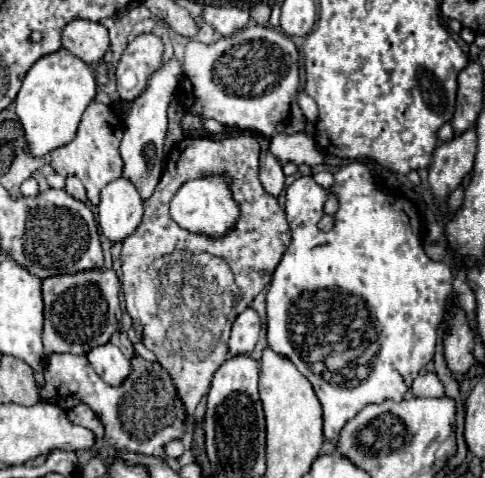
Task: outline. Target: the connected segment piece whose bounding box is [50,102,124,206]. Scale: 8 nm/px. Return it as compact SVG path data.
M92 102L88 106L88 110L84 112L82 122L80 122L78 132L72 138L72 142L50 152L50 156L52 156L50 166L54 168L54 172L58 172L62 176L68 176L68 174L78 176L86 188L88 202L92 206L98 206L102 188L108 182L122 176L124 160L120 160L120 140L122 140L122 130L118 134L118 122L116 122L112 110L100 102Z

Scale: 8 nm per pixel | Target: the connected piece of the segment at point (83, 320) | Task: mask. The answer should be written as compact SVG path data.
M94 268L76 274L50 276L42 282L44 294L44 334L42 342L46 352L74 352L86 354L88 350L106 344L122 326L120 310L120 282L116 270Z

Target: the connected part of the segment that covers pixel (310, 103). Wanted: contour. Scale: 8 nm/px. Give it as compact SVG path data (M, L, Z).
M300 92L298 94L298 104L300 104L300 108L302 108L302 112L304 112L308 122L316 122L318 120L320 112L318 112L318 104L314 102L314 98L310 98L306 92Z

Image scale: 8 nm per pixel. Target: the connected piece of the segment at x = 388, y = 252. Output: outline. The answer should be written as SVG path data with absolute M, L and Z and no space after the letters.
M352 162L348 166L342 166L334 174L334 186L330 190L334 190L338 194L340 206L336 212L334 228L328 232L322 232L318 228L318 222L324 216L324 202L326 202L328 190L320 188L312 176L300 176L286 188L286 218L288 218L288 224L292 230L292 242L290 242L288 250L284 252L284 256L282 256L274 276L272 276L270 290L266 294L266 310L268 310L268 346L276 354L288 358L298 368L298 372L304 374L306 380L312 384L312 388L314 388L314 392L316 392L316 396L324 408L324 436L326 436L326 440L336 442L340 438L340 428L344 428L344 424L348 420L352 420L352 416L356 416L356 412L360 412L364 406L380 404L384 400L394 400L394 402L404 400L404 394L410 390L420 368L424 368L434 358L438 326L444 318L446 300L452 292L452 272L450 272L450 266L446 262L434 262L424 254L424 248L422 248L424 222L422 222L418 206L396 192L378 190L378 186L374 184L374 178L370 174L368 164Z

